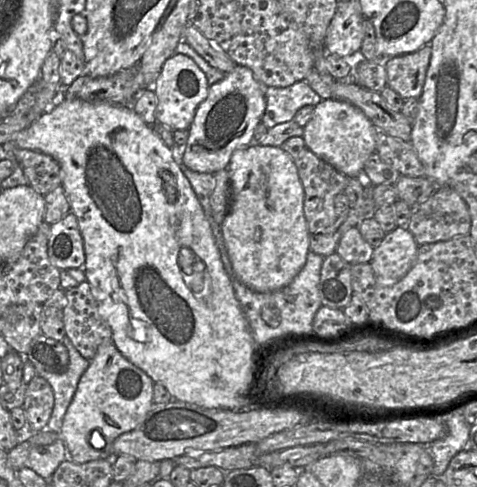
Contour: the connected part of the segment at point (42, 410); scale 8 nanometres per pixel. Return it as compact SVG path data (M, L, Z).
M35 375L28 383L22 408L26 424L32 429L43 430L54 406L54 394L50 384L41 376Z

